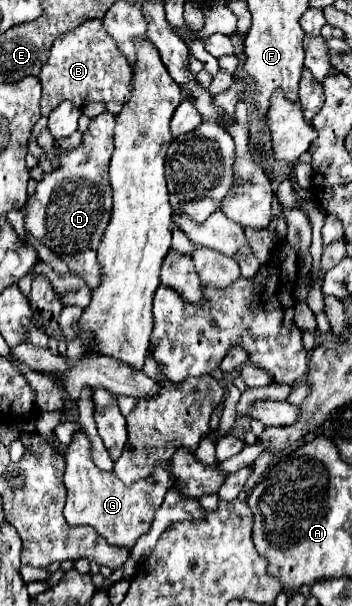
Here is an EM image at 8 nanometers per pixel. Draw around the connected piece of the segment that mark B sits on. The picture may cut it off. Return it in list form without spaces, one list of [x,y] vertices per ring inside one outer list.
[[[86,20],[76,30],[60,36],[52,44],[50,58],[38,78],[42,84],[42,116],[48,116],[62,100],[72,100],[78,108],[84,108],[90,102],[116,100],[124,104],[132,96],[132,68],[118,52],[108,32],[104,32],[102,20]]]

